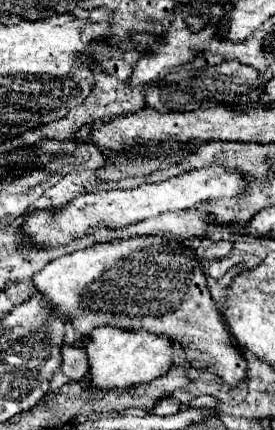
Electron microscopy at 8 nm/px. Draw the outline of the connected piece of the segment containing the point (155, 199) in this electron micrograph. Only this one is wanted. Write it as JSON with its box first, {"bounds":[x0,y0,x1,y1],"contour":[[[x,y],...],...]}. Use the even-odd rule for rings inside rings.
{"bounds":[22,166,246,244],"contour":[[[208,166],[202,170],[192,170],[188,174],[180,174],[176,178],[170,178],[166,182],[158,184],[144,184],[132,190],[110,190],[110,192],[96,192],[96,194],[84,194],[80,198],[74,198],[64,206],[64,210],[44,210],[36,212],[26,218],[22,230],[38,244],[64,244],[72,242],[80,236],[84,236],[92,226],[106,224],[110,228],[122,228],[126,224],[138,222],[142,218],[160,216],[164,212],[176,212],[176,210],[188,210],[198,202],[210,200],[210,198],[226,198],[236,196],[246,188],[244,174],[234,170],[226,170],[224,166]]]}

